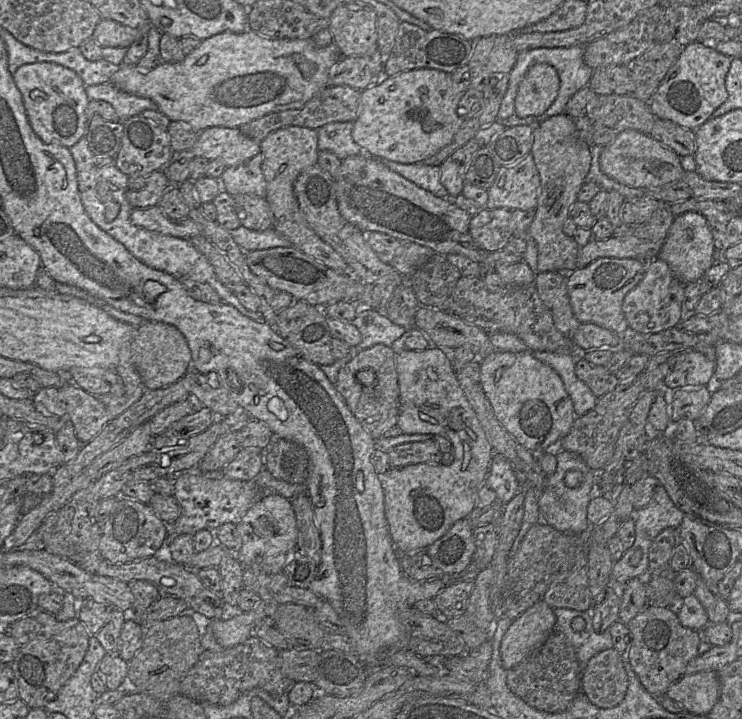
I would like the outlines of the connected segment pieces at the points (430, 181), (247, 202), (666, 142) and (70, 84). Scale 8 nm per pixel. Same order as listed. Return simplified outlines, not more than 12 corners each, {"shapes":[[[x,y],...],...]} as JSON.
{"shapes":[[[382,162],[433,195],[450,198],[440,182],[440,166],[422,162]],[[239,194],[234,206],[241,226],[273,228],[264,198]],[[656,119],[651,136],[679,156],[694,156],[695,131]],[[21,66],[13,79],[44,143],[85,137],[90,100],[76,72]]]}

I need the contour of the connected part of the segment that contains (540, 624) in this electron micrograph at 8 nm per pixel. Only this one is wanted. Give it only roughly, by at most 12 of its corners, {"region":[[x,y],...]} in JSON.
{"region":[[542,600],[512,620],[500,645],[503,668],[549,638],[553,608]]}

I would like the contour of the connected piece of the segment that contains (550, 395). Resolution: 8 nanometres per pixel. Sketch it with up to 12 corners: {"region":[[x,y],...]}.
{"region":[[493,349],[480,381],[497,420],[533,453],[575,420],[533,351]]}

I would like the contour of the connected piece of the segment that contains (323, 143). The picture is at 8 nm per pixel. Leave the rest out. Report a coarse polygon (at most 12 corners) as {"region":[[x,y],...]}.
{"region":[[353,122],[317,129],[318,150],[341,161],[363,149],[352,138]]}

